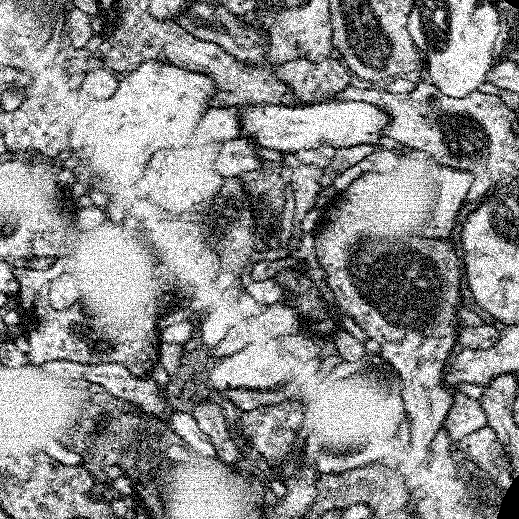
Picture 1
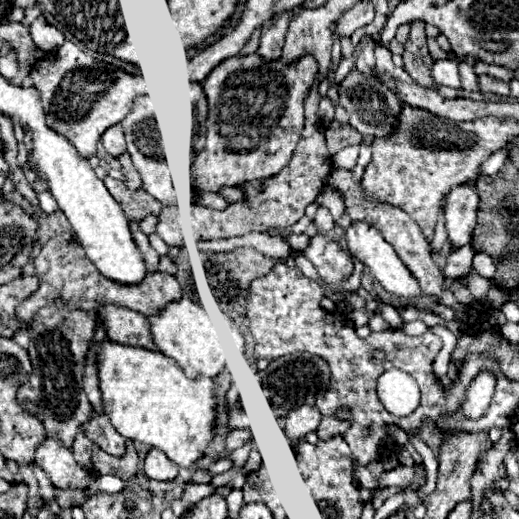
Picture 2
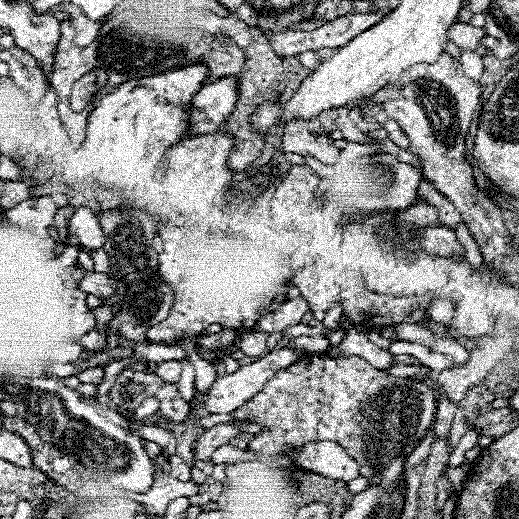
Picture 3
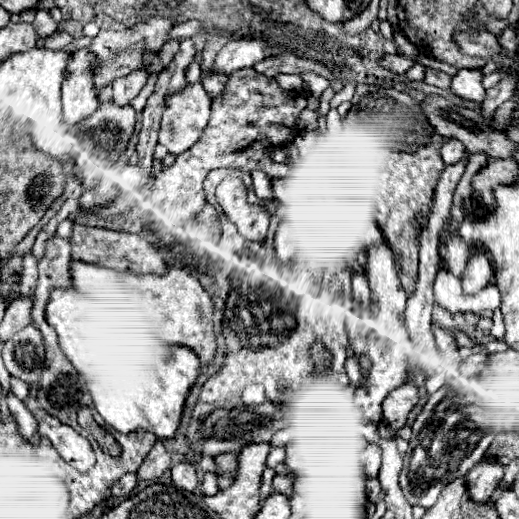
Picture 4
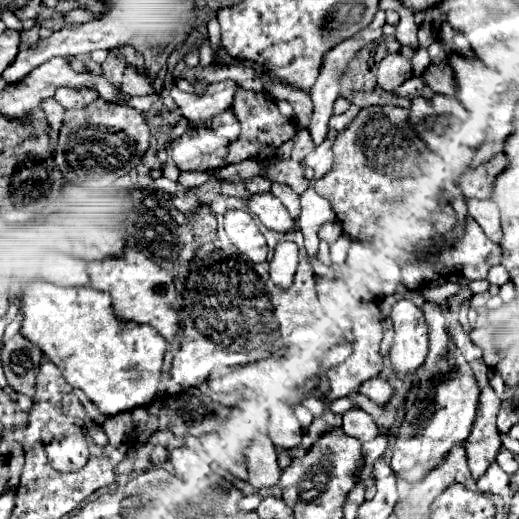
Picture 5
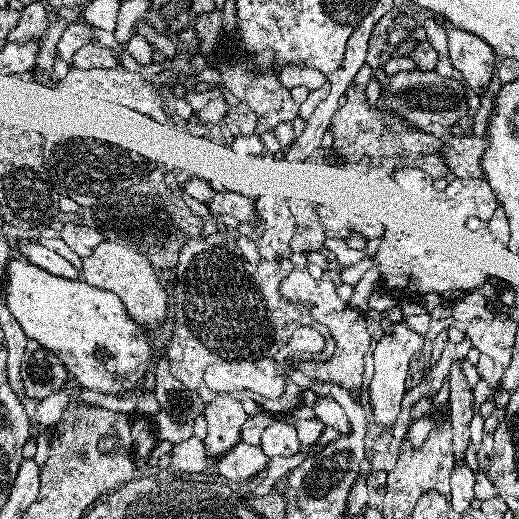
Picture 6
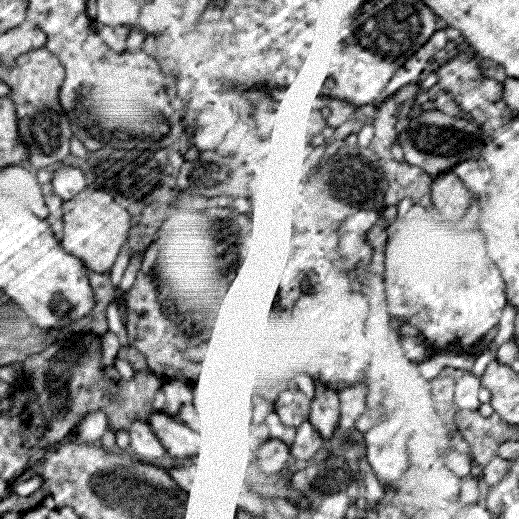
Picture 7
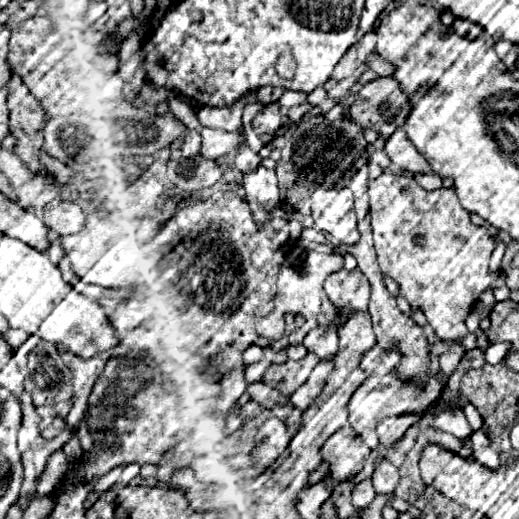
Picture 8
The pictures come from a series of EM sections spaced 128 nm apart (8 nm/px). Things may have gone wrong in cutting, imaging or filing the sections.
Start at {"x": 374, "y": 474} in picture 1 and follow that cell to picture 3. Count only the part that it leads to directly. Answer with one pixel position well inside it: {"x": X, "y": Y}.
{"x": 498, "y": 422}

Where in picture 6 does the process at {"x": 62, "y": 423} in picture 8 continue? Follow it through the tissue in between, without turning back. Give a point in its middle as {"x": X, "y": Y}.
{"x": 26, "y": 488}

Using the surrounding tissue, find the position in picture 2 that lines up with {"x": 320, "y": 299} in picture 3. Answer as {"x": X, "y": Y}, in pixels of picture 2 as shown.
{"x": 298, "y": 207}

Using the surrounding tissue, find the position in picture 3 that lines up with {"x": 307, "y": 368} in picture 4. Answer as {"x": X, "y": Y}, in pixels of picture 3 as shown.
{"x": 171, "y": 294}

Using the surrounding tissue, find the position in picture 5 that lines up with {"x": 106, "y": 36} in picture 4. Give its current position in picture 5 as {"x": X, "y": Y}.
{"x": 103, "y": 56}

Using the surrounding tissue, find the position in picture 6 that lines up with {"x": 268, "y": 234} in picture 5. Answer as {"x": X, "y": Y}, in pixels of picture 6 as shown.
{"x": 262, "y": 248}

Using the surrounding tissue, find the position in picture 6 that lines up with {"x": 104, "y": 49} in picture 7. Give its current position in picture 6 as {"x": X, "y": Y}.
{"x": 83, "y": 67}

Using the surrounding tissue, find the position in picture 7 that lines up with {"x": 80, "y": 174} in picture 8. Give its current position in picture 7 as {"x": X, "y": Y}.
{"x": 79, "y": 135}

